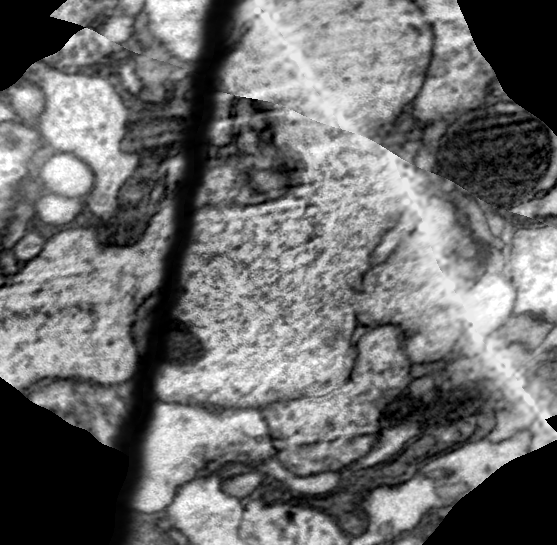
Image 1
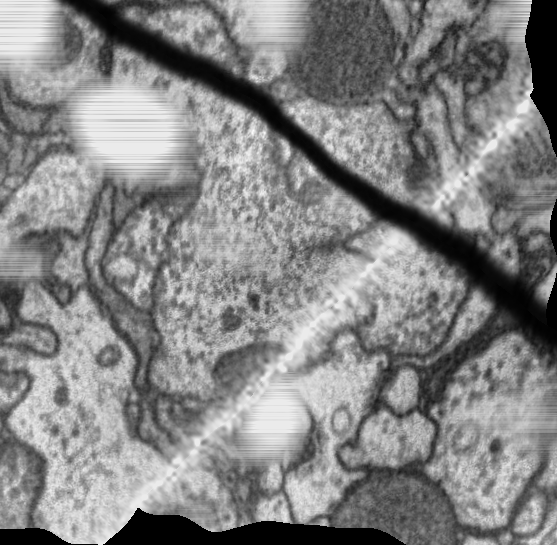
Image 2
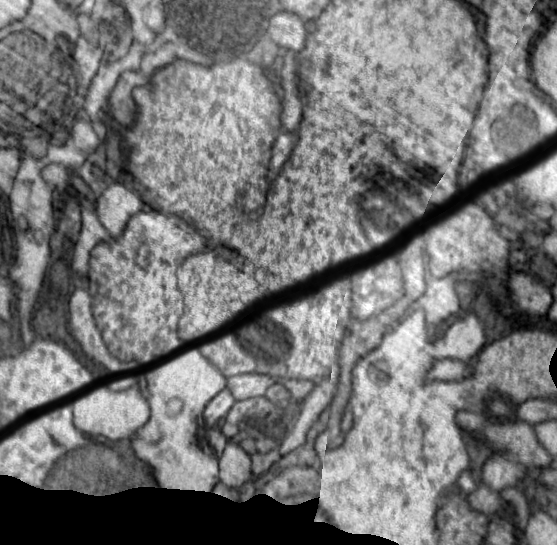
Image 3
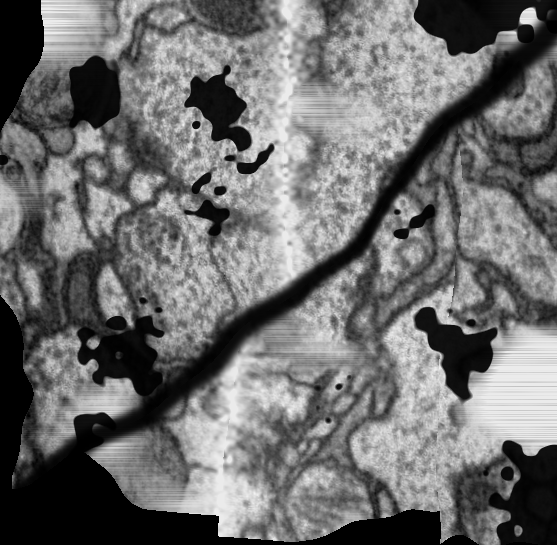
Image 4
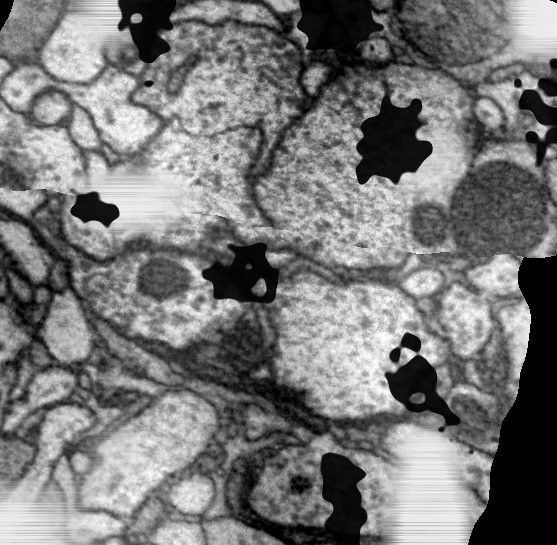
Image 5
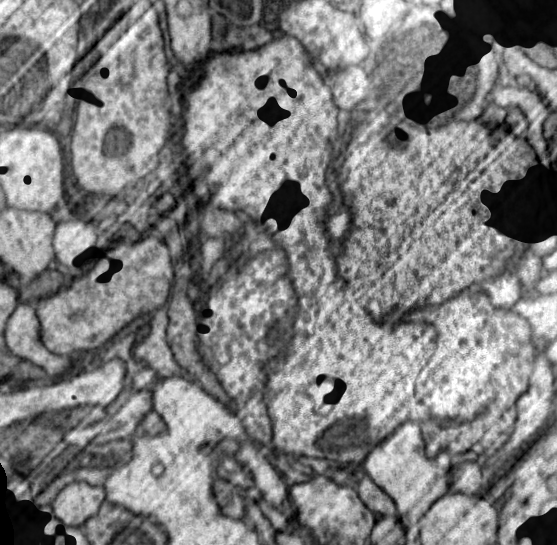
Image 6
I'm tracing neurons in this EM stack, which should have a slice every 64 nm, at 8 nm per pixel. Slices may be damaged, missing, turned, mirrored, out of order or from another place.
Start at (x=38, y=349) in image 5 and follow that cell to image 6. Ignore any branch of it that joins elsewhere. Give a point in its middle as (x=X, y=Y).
(x=152, y=425)

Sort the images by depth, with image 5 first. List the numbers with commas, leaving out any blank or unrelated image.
5, 6, 4, 2, 3, 1

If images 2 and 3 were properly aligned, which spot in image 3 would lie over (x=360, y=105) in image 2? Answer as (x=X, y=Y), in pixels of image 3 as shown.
(x=191, y=55)

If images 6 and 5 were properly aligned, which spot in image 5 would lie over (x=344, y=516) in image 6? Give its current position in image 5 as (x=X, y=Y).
(x=55, y=158)

